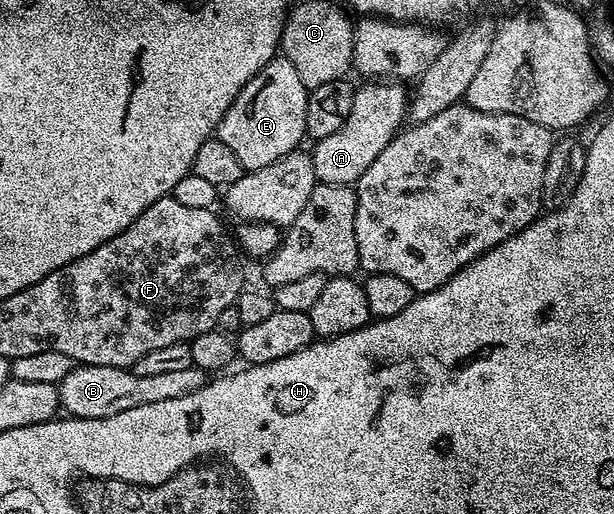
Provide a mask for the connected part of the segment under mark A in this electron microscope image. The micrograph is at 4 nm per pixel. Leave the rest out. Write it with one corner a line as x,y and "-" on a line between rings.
377,79
372,83
365,83
353,94
351,115
327,139
316,142
311,152
315,163
315,175
320,184
335,183
336,185
356,186
357,181
375,163
379,151
387,147
394,137
401,132
403,122
407,117
407,89
401,83
390,83
385,79

